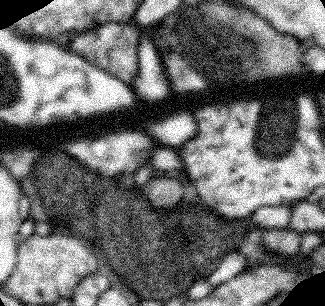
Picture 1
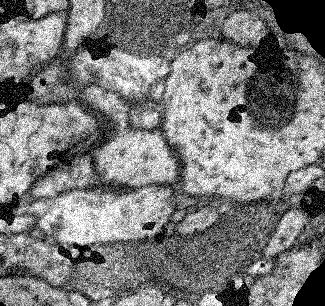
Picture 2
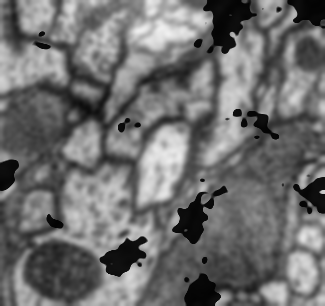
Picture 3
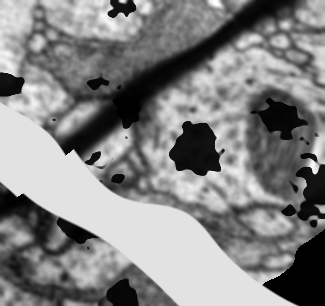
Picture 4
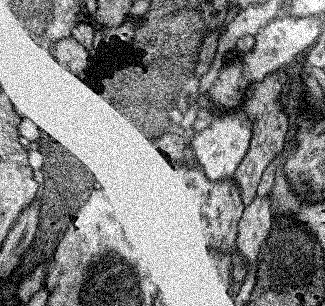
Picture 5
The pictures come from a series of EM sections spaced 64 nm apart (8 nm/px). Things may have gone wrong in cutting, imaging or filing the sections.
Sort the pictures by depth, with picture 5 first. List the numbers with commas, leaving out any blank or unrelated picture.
5, 3, 1, 2, 4

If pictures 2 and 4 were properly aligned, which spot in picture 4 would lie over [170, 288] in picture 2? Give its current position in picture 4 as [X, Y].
[149, 21]

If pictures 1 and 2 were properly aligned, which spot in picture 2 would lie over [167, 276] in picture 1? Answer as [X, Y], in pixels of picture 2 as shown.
[210, 266]

